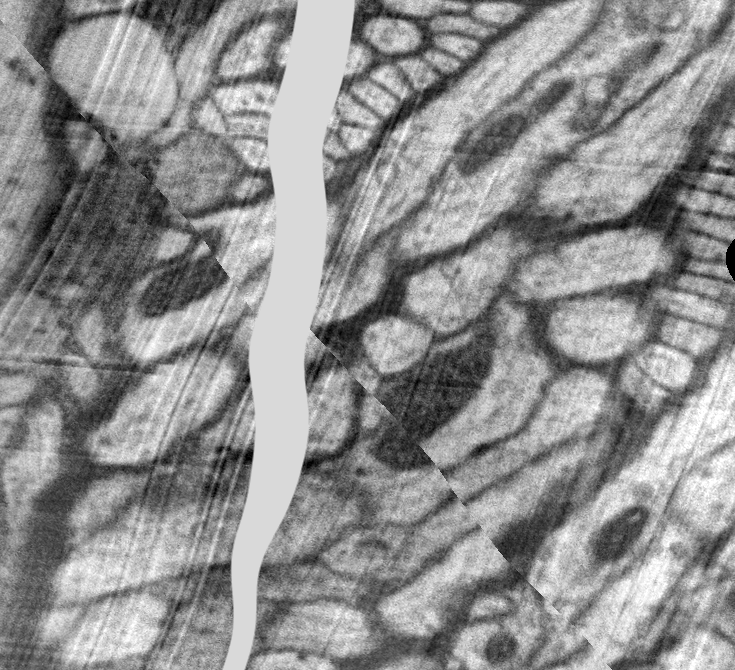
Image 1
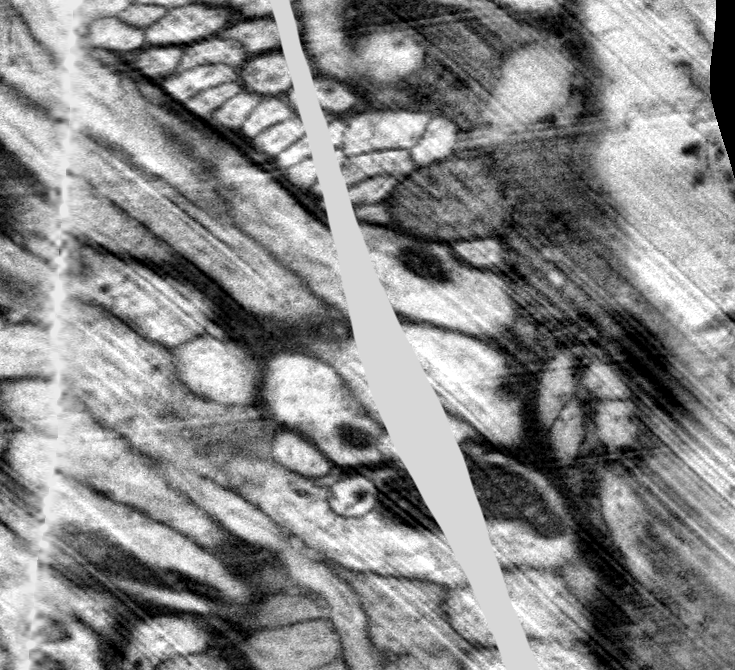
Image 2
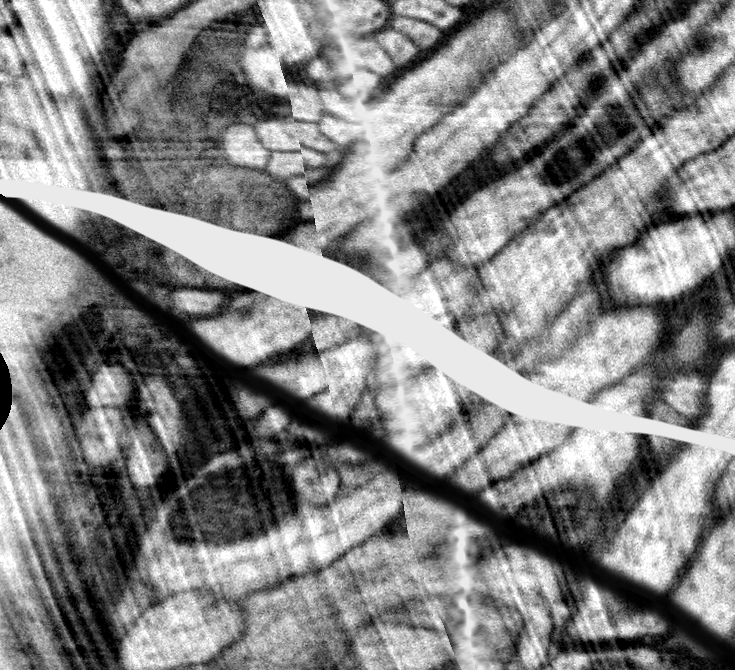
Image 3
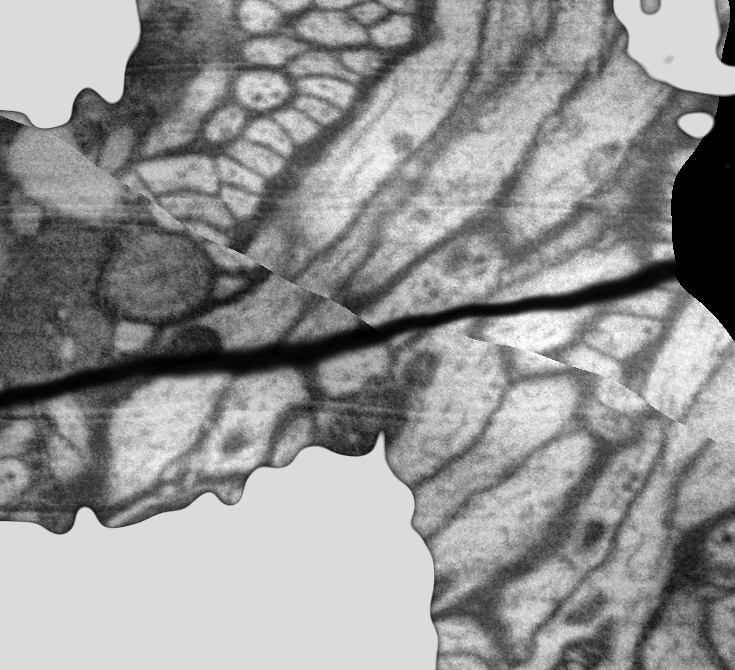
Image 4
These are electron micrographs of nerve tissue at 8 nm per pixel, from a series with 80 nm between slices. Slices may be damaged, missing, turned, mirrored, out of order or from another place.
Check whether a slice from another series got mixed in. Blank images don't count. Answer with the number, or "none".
none

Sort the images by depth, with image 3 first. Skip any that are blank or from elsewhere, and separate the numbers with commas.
3, 2, 4, 1

